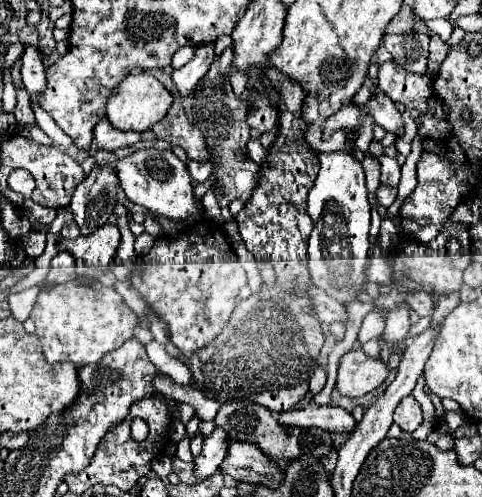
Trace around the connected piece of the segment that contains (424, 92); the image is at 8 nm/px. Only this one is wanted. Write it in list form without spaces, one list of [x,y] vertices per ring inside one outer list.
[[[387,61],[379,65],[379,87],[393,99],[421,113],[427,111],[427,97],[431,95],[431,79],[423,75],[409,73],[395,61]]]

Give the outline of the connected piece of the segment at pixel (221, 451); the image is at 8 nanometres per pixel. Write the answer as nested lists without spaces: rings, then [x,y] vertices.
[[[215,429],[203,443],[203,451],[195,457],[193,475],[195,479],[209,479],[221,465],[227,453],[227,433],[223,429]]]

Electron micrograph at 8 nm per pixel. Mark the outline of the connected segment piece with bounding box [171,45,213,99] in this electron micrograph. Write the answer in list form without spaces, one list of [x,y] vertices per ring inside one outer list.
[[[199,45],[195,49],[195,57],[193,61],[189,61],[185,67],[173,71],[173,83],[175,83],[175,89],[179,93],[181,99],[189,97],[197,83],[205,77],[205,73],[209,71],[209,65],[213,61],[213,45]]]

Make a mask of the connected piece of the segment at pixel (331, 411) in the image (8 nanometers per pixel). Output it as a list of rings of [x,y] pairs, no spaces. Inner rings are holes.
[[[307,405],[305,409],[299,411],[285,411],[277,415],[277,421],[281,425],[291,425],[291,427],[319,427],[329,433],[339,433],[339,435],[351,435],[357,429],[355,417],[343,409],[343,407],[333,407],[333,405]]]

